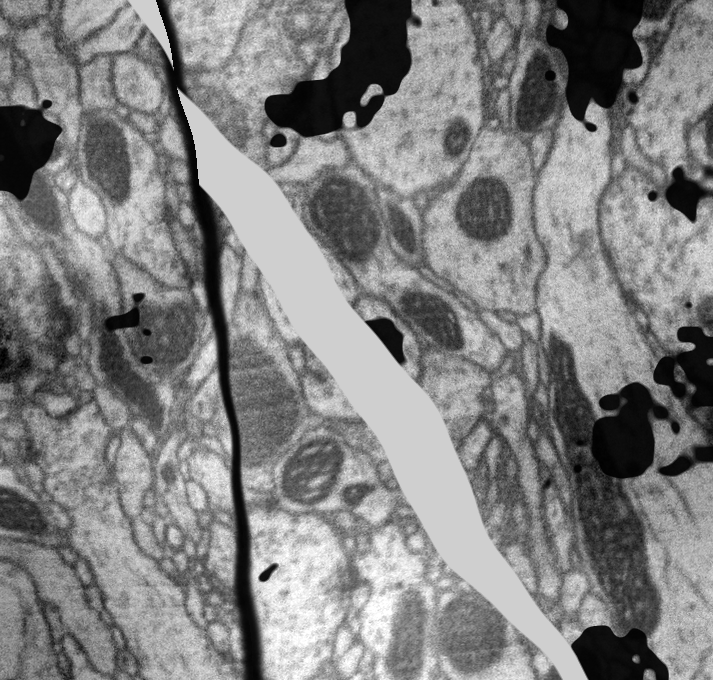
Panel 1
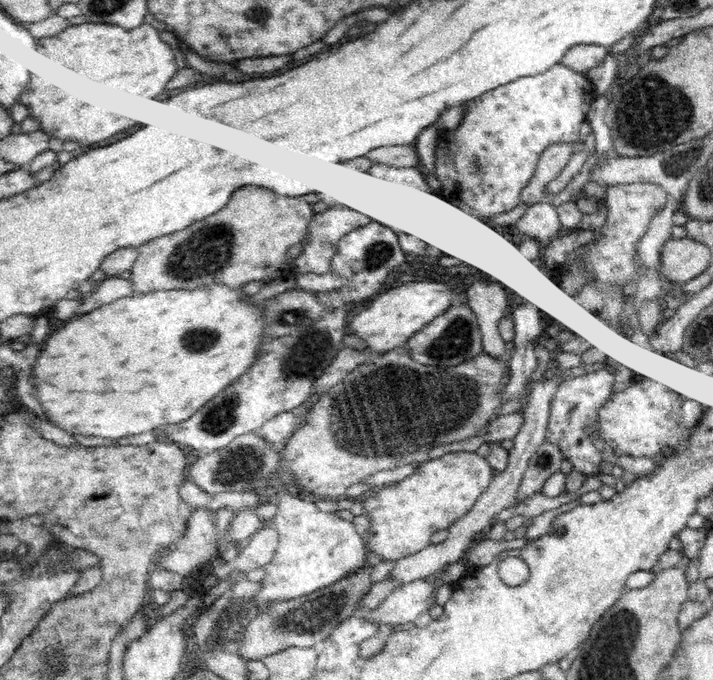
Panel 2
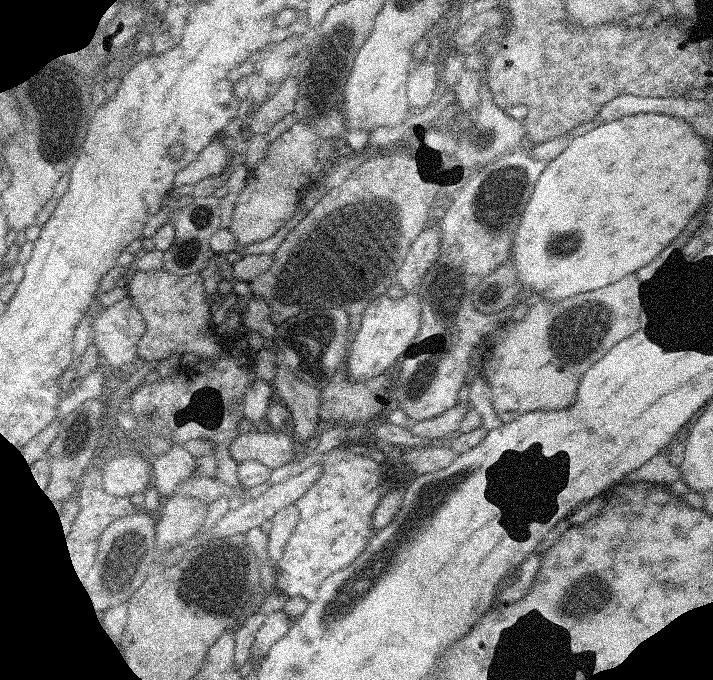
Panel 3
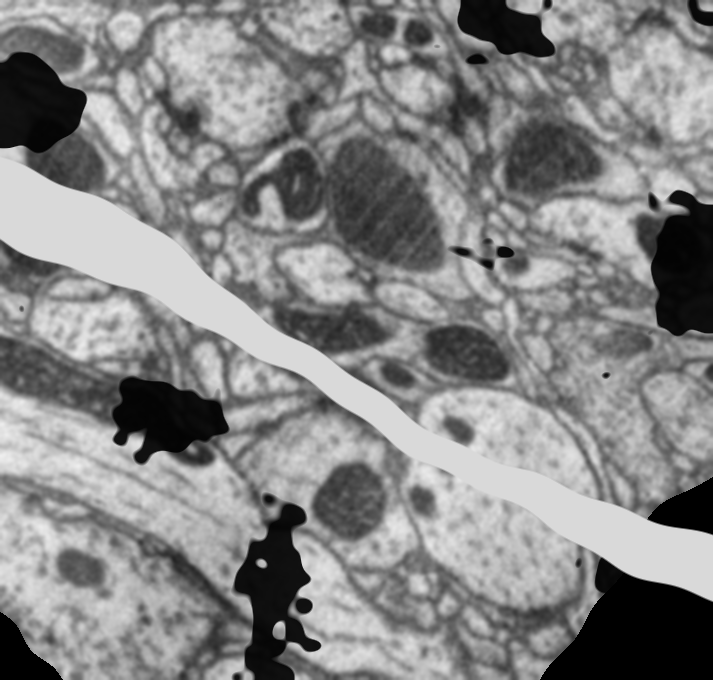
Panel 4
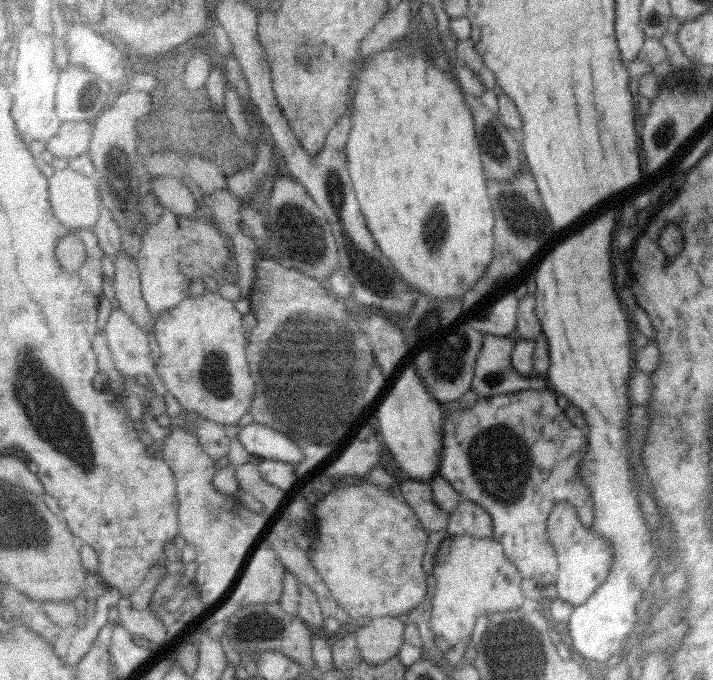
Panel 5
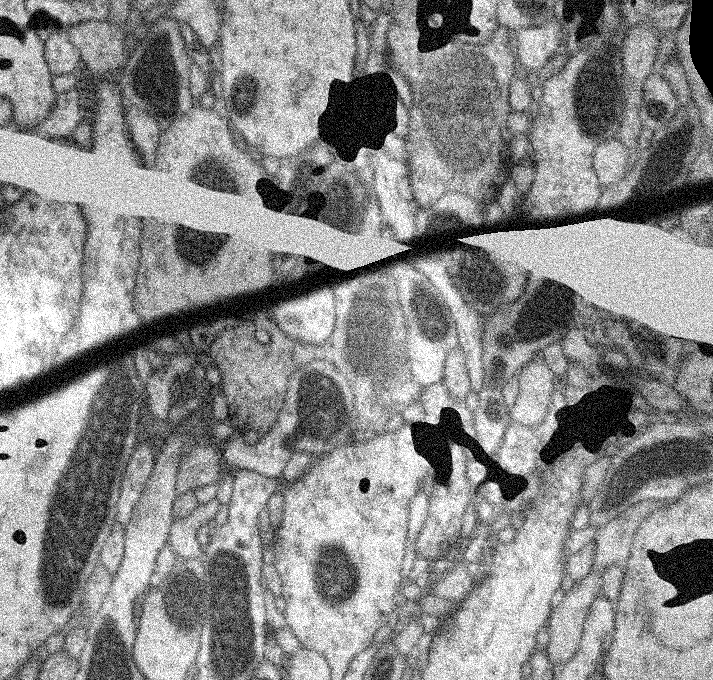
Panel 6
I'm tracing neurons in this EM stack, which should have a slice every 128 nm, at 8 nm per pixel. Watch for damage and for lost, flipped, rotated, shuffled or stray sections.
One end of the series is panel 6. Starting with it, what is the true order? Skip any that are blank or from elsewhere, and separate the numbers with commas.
6, 1, 4, 3, 2, 5

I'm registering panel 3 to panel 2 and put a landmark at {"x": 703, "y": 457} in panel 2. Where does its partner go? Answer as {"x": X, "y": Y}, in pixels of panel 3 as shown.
{"x": 39, "y": 320}

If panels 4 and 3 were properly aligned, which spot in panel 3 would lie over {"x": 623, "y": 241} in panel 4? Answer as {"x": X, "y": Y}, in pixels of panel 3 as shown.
{"x": 404, "y": 29}

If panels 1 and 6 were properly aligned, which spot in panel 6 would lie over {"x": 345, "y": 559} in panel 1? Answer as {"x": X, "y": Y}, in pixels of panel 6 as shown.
{"x": 287, "y": 520}

